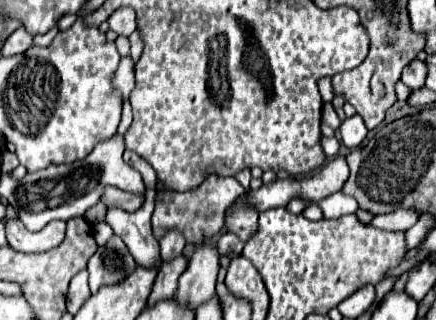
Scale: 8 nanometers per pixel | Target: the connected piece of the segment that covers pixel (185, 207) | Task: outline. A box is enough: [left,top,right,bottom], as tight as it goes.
[151,176,245,246]

